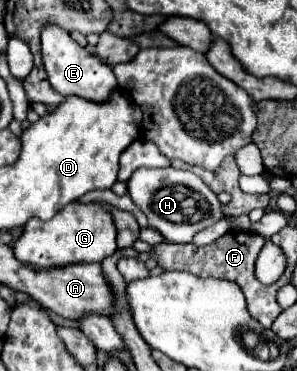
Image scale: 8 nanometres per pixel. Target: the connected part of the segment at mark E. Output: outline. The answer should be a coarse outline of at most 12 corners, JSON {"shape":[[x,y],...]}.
{"shape":[[42,28],[52,88],[102,102],[118,88],[112,66],[64,28]]}

